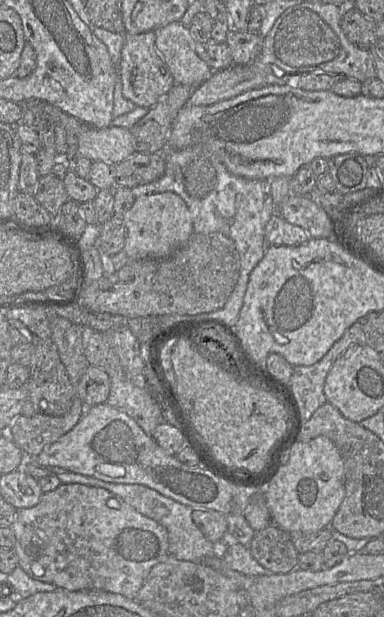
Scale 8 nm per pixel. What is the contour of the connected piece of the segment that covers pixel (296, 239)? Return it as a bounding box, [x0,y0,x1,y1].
[265,213,311,246]

